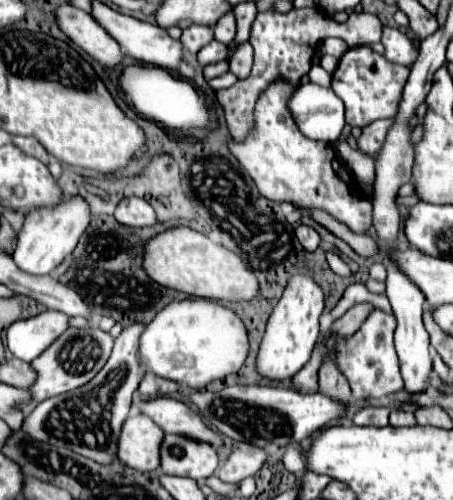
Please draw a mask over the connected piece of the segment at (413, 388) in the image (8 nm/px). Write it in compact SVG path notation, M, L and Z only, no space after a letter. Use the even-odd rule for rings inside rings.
M386 256L384 266L388 270L386 278L386 296L390 298L390 304L394 308L398 328L394 334L394 344L400 360L400 374L404 380L404 390L408 394L422 394L430 386L430 372L432 372L432 356L430 356L430 342L428 342L428 332L424 330L422 324L422 312L424 312L424 294L396 268L390 256Z

